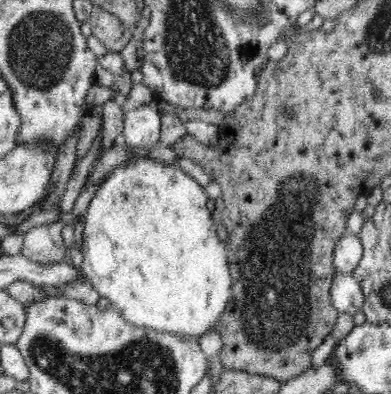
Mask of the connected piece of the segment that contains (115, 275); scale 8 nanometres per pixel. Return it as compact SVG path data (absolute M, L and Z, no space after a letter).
M146 157L132 165L120 164L99 185L85 215L80 268L101 297L108 299L111 307L118 309L132 325L200 338L216 326L224 313L230 299L232 278L228 254L216 234L217 223L208 209L208 200L204 188L187 171Z

